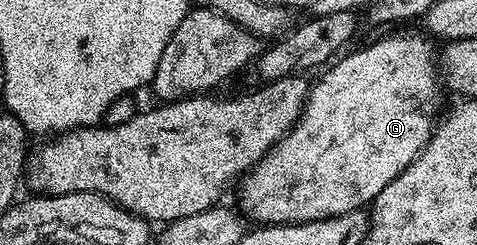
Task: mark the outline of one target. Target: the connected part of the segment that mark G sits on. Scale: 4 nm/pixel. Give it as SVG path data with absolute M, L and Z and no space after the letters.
M417 31L417 33L396 33L393 37L384 37L381 41L366 46L365 49L356 49L353 53L345 52L339 59L333 60L319 74L321 77L317 81L311 82L308 98L300 113L300 118L296 120L296 126L253 167L251 173L239 182L239 212L245 218L251 219L253 217L253 222L261 225L289 225L290 223L310 223L318 219L330 219L338 215L346 215L355 209L364 209L371 206L372 200L378 195L378 191L382 191L382 187L386 187L386 183L390 183L406 167L410 167L410 163L414 163L414 159L424 150L426 143L432 138L432 130L438 120L438 114L441 112L440 93L442 94L442 89L438 84L438 53L435 48L432 50L431 43L433 44L420 31Z

